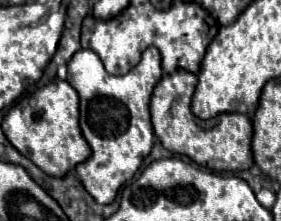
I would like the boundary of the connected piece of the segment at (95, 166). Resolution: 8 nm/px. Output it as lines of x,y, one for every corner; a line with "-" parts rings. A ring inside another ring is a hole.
147,47
139,65
127,75
109,75
91,49
79,49
67,63
67,81
79,95
79,127
91,147
89,159
79,163
75,171
97,203
111,203
119,187
137,173
149,155
153,147
149,99
161,77
161,55
155,47

